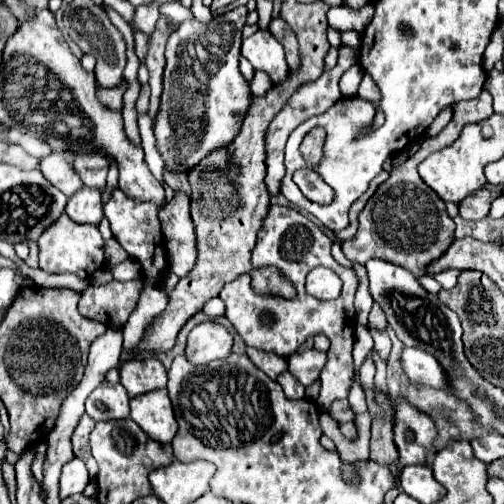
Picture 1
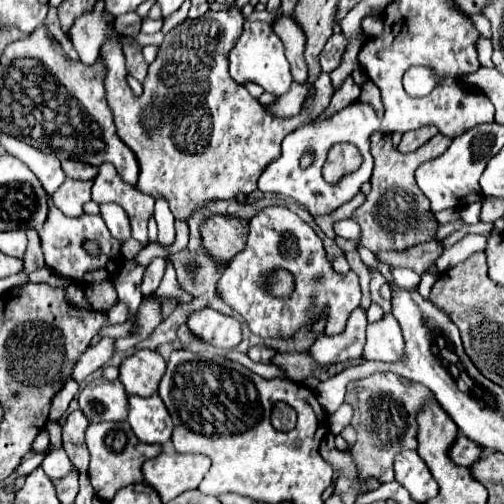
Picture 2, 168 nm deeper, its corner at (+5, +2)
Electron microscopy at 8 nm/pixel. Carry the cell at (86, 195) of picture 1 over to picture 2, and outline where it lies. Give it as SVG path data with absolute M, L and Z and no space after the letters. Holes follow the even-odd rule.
M65 180L61 188L53 194L53 202L63 214L79 216L83 214L83 204L91 200L91 186L93 180Z

